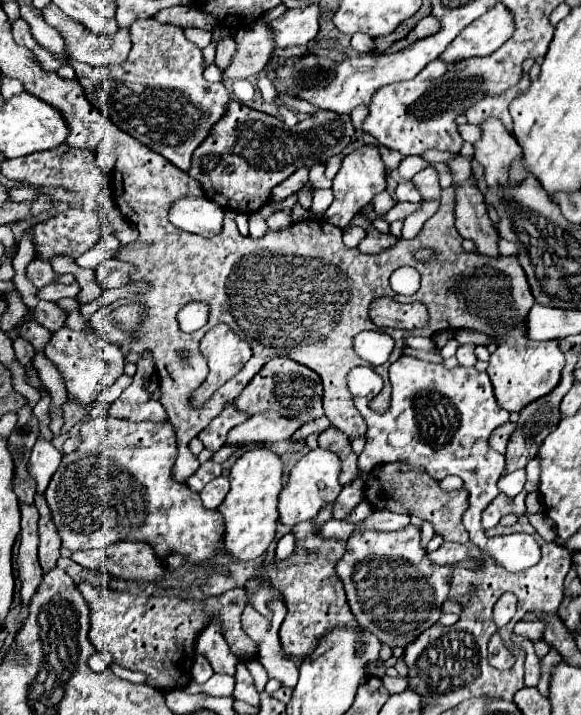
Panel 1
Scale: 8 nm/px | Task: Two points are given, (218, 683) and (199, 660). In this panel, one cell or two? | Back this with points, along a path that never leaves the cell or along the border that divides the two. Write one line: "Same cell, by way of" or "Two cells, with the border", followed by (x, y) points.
Two cells, with the border (191, 680), (194, 680), (197, 684), (203, 684), (207, 682), (214, 675), (215, 672)

